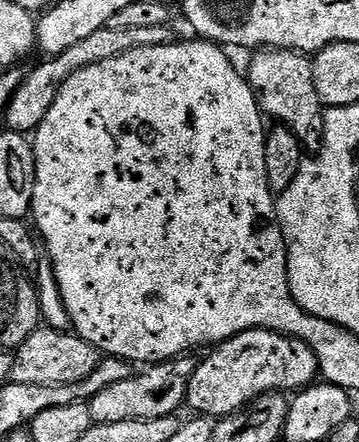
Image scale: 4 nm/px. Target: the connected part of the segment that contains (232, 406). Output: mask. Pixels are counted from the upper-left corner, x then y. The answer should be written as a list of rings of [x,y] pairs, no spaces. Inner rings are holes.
[[[255,327],[249,331],[238,333],[230,337],[225,343],[213,346],[207,352],[203,360],[197,362],[194,373],[188,378],[187,406],[193,407],[193,412],[204,417],[223,417],[235,415],[244,410],[261,395],[269,393],[299,393],[305,387],[317,382],[320,366],[314,357],[314,353],[302,341],[290,339],[287,335],[279,335],[277,331],[267,331],[261,327]]]

